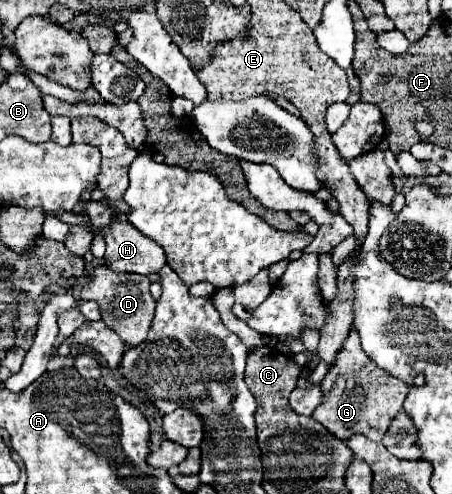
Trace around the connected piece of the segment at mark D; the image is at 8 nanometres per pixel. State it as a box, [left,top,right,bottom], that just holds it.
[82,265,156,347]

